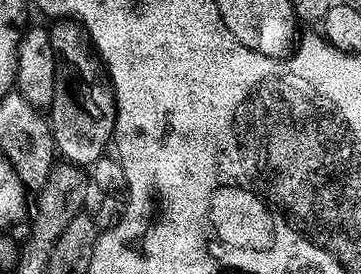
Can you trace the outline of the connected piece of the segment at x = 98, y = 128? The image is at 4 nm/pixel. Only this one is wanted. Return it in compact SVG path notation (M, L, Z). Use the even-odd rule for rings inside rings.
M59 21L50 28L51 43L59 43L63 47L63 55L83 71L83 79L87 79L87 87L79 87L79 95L87 95L87 107L83 111L67 111L63 107L63 119L59 119L59 107L49 108L49 118L51 120L51 132L55 138L55 150L68 163L87 169L90 168L98 159L104 158L106 149L112 142L115 134L115 92L103 91L99 87L99 77L104 74L103 64L97 59L93 63L91 60L96 58L95 52L87 55L79 43L85 39L79 39L79 32L82 27L71 21ZM55 27L55 28L54 28Z

